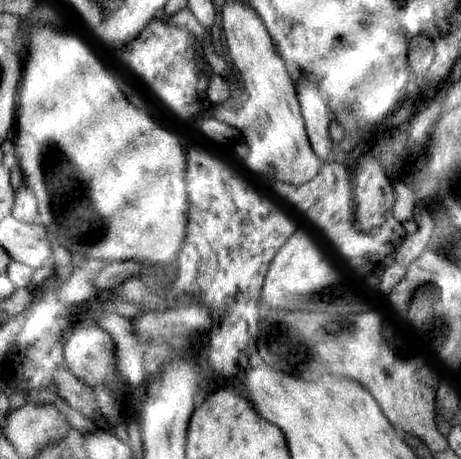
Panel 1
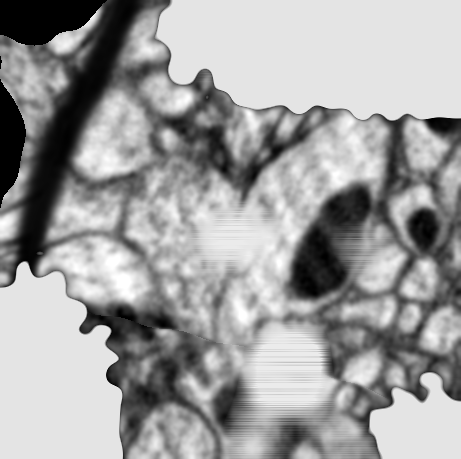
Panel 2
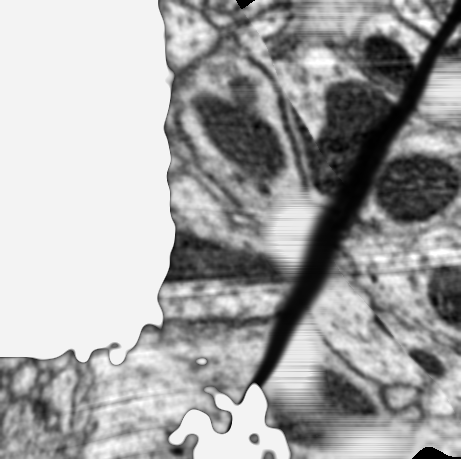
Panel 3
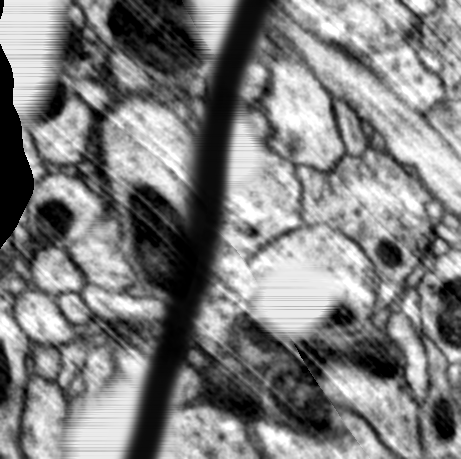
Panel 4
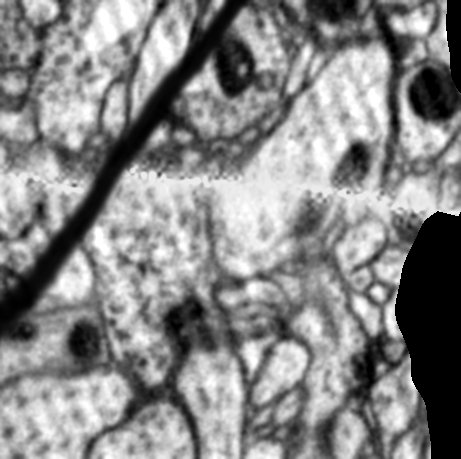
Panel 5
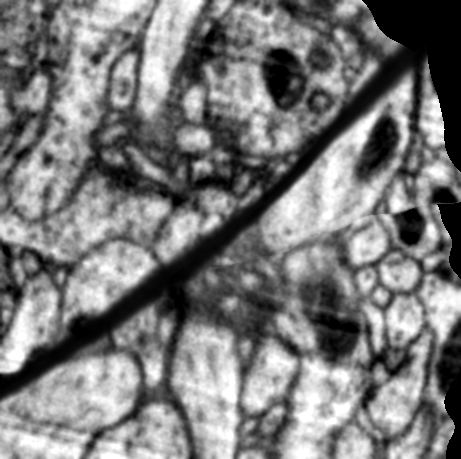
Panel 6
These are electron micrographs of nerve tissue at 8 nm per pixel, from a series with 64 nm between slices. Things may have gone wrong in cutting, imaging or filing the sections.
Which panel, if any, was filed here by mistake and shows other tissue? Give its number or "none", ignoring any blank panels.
3

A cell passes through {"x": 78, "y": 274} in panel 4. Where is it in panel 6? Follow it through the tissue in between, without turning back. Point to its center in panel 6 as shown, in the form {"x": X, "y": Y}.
{"x": 396, "y": 274}

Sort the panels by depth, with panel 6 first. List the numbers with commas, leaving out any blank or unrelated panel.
6, 5, 1, 4, 2

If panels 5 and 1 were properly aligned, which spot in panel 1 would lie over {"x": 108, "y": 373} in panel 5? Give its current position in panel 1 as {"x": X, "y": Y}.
{"x": 263, "y": 365}

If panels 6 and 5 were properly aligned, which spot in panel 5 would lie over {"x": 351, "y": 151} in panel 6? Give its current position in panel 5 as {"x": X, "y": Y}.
{"x": 329, "y": 169}

